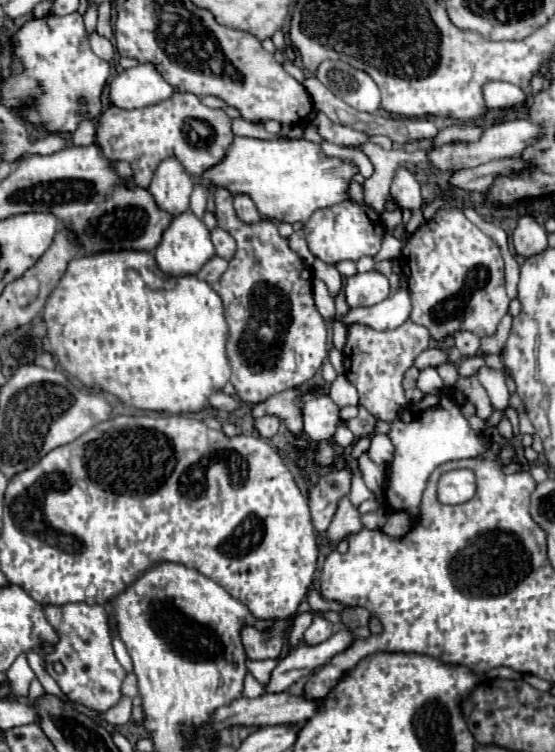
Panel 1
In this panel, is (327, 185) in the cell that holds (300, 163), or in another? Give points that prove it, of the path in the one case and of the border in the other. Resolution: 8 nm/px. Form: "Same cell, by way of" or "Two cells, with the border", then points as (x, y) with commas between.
Same cell, by way of (309, 178)

